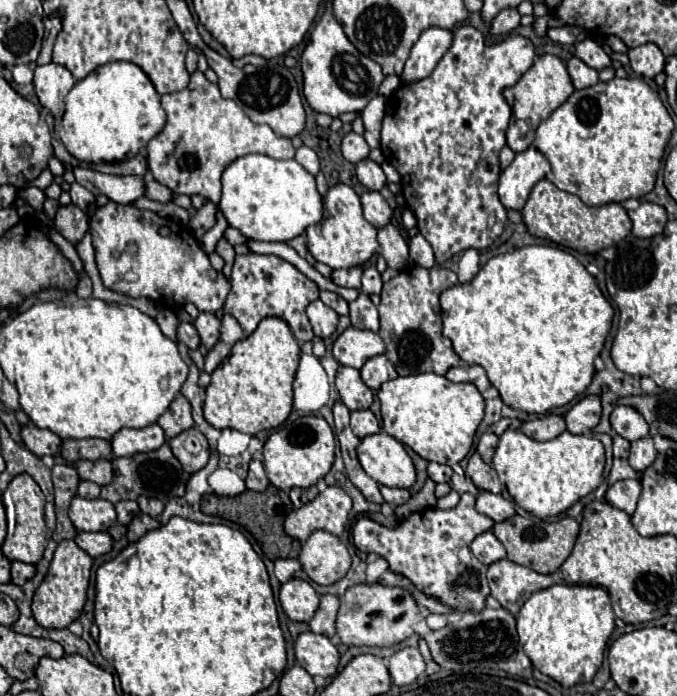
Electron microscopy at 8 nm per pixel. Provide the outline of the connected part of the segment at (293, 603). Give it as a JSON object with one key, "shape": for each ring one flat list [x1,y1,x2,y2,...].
{"shape":[[288,580,280,588,280,604,288,618,308,622,318,608,318,594,306,580]]}

